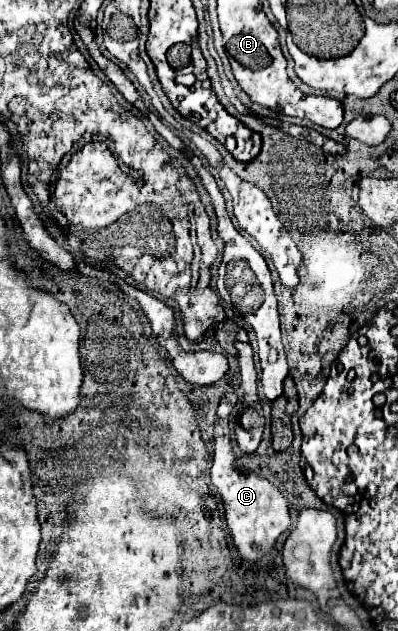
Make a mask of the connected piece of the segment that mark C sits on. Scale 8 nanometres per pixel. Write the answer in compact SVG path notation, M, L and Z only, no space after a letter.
M231 391L227 393L217 409L217 421L215 421L215 455L213 455L213 467L211 467L211 483L219 489L223 503L225 503L225 519L227 519L227 529L231 531L233 545L237 547L237 553L241 555L243 561L255 563L263 555L267 555L277 537L285 533L291 527L291 515L289 515L289 505L287 499L279 493L279 489L269 483L267 479L257 477L255 473L243 475L235 463L235 453L233 445L229 439L229 413L237 403L237 395Z

